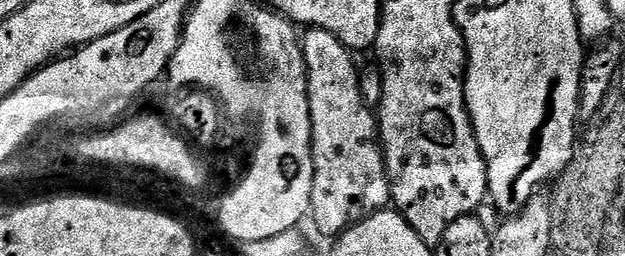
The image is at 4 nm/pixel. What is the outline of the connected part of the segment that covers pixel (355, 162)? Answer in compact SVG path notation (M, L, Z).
M312 29L307 32L308 36L303 36L302 46L304 48L304 64L308 70L308 100L310 101L310 121L312 122L312 160L314 161L314 185L312 186L312 209L310 212L310 223L317 227L324 235L338 237L348 230L353 223L360 223L367 215L373 215L376 211L383 211L391 204L392 194L390 193L390 181L388 180L388 170L384 164L384 148L380 145L380 124L373 108L364 102L364 94L360 92L360 77L357 64L352 64L353 52L338 41L329 31Z

